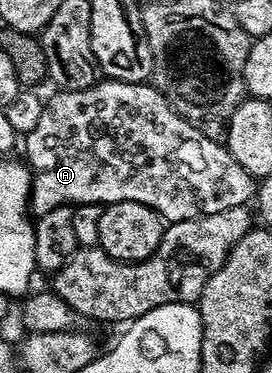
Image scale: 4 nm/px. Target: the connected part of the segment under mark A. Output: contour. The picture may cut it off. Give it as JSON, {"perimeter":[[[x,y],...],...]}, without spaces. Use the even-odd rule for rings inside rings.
{"perimeter":[[[108,77],[92,83],[87,89],[75,89],[74,91],[54,90],[53,96],[44,100],[41,112],[37,115],[37,120],[33,123],[33,128],[29,131],[29,136],[24,136],[23,147],[25,143],[25,155],[27,166],[31,172],[31,186],[29,189],[29,209],[34,216],[46,215],[51,213],[51,209],[68,207],[70,205],[80,205],[82,203],[99,203],[108,205],[118,203],[119,201],[139,201],[139,205],[147,205],[159,213],[166,224],[187,221],[188,219],[197,219],[200,215],[210,215],[211,213],[223,213],[223,209],[235,209],[244,207],[254,198],[255,180],[252,175],[245,172],[231,157],[228,147],[217,143],[209,135],[204,135],[200,131],[200,126],[194,125],[190,120],[183,118],[163,96],[157,92],[156,87],[148,82],[128,83]]]}

